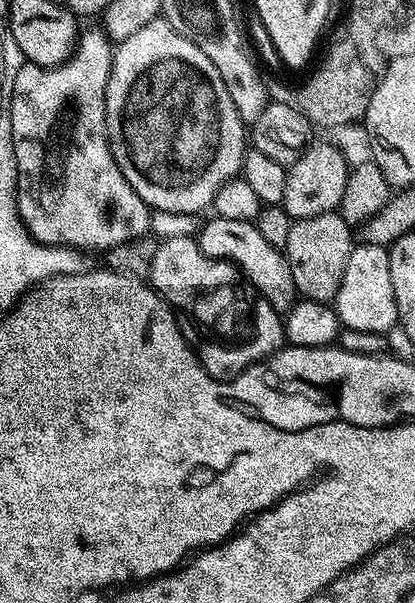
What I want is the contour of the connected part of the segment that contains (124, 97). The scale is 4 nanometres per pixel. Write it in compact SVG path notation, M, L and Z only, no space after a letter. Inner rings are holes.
M163 17L152 19L138 33L126 37L121 43L115 44L112 52L112 68L108 74L106 85L106 97L104 98L104 123L108 126L108 144L112 150L114 161L118 169L122 169L122 177L130 181L130 189L142 197L142 201L152 211L169 211L170 213L186 213L187 215L200 215L207 212L212 206L212 198L218 193L218 189L226 181L237 178L244 166L244 152L246 150L246 124L238 117L238 109L234 109L234 101L226 93L226 85L222 85L222 77L218 77L218 69L182 33L178 33Z

